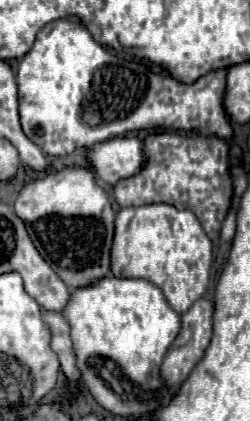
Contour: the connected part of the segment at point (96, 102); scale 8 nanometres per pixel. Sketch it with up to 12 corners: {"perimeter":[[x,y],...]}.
{"perimeter":[[46,24],[16,82],[24,134],[68,156],[138,130],[232,146],[228,68],[192,84]]}

